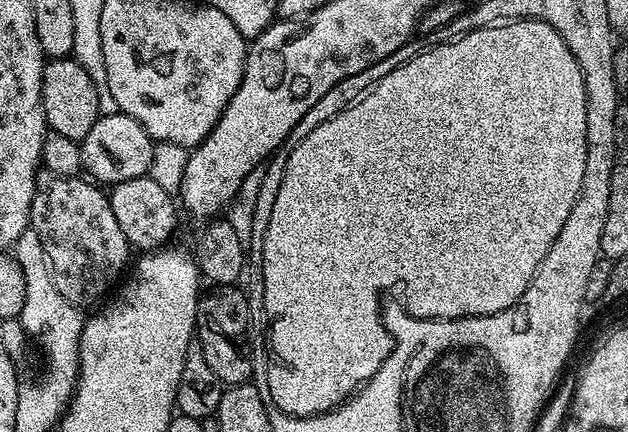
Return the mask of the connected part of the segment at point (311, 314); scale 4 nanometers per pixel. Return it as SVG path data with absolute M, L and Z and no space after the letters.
M509 20L493 24L491 28L474 30L449 44L425 47L423 51L410 57L405 64L397 63L368 95L322 122L322 126L310 130L310 134L299 137L288 152L282 186L278 186L278 198L274 198L274 210L270 210L261 252L266 344L274 361L268 365L269 394L271 407L277 412L291 416L320 416L339 408L357 389L367 384L382 362L386 362L394 343L380 304L380 292L387 288L397 288L404 299L403 307L412 308L413 317L421 320L489 316L515 308L538 266L542 266L542 258L546 258L550 246L554 246L554 238L562 234L570 210L574 210L586 174L588 95L582 70L558 30L541 20Z

